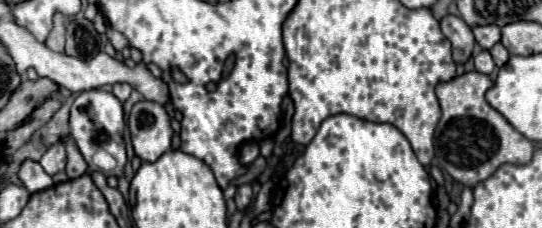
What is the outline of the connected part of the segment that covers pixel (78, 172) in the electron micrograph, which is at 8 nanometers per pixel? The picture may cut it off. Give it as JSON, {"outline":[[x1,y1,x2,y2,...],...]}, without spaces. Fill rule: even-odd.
{"outline":[[73,139,67,141,65,147,67,147,67,167,65,167,65,173,69,175,69,179,77,179,77,177,85,175,87,173,87,163,83,161,83,155,79,153,77,145,73,143]]}

